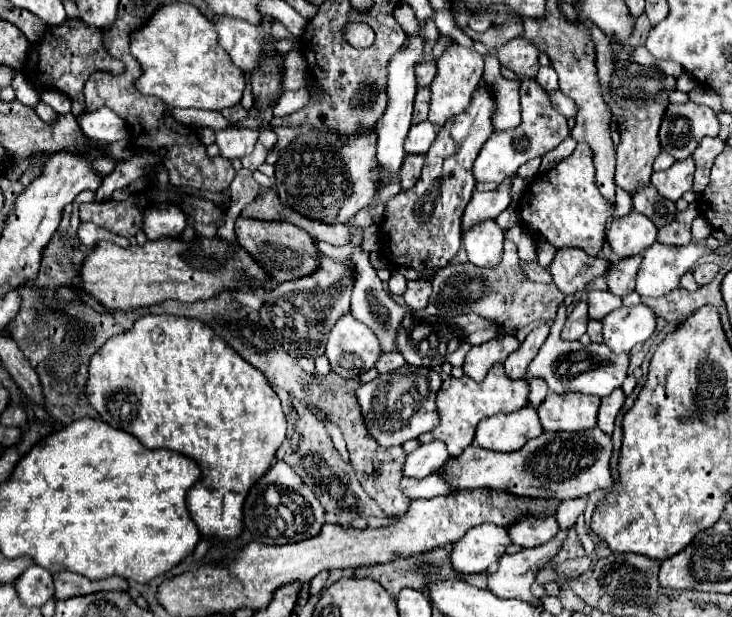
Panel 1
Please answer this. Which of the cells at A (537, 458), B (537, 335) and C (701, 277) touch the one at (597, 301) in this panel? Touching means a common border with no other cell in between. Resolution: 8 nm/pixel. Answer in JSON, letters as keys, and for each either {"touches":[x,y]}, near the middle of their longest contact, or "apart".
{"A":"apart","B":"apart","C":"apart"}

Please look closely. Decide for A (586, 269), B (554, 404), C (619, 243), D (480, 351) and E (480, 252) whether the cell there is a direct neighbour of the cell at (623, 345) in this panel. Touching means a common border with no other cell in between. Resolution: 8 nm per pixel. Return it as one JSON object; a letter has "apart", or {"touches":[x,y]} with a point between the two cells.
{"A":"apart","B":"apart","C":"apart","D":"apart","E":"apart"}

